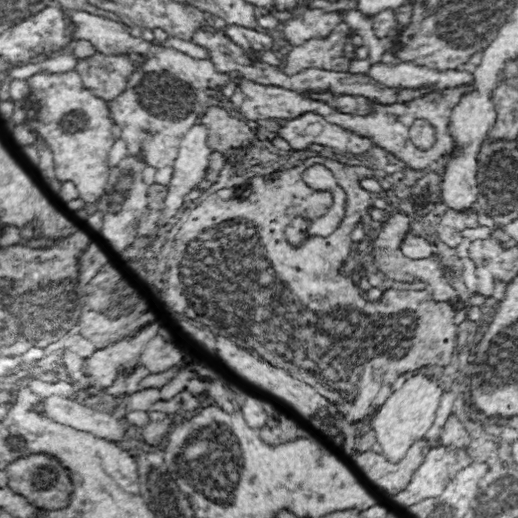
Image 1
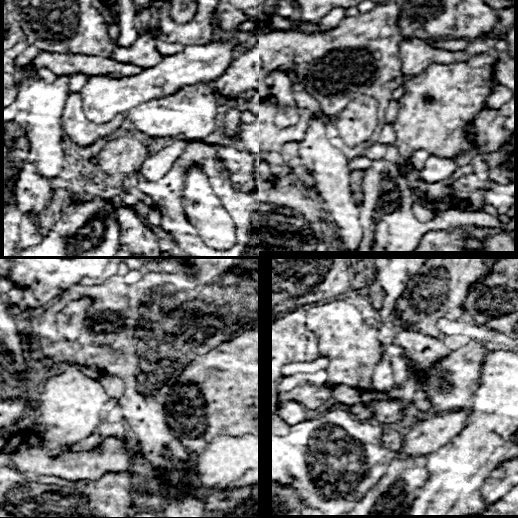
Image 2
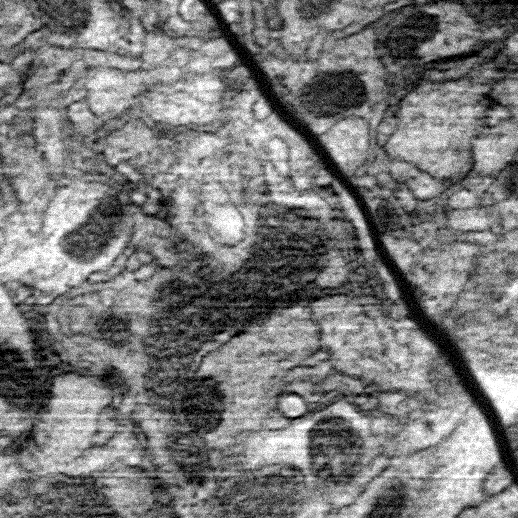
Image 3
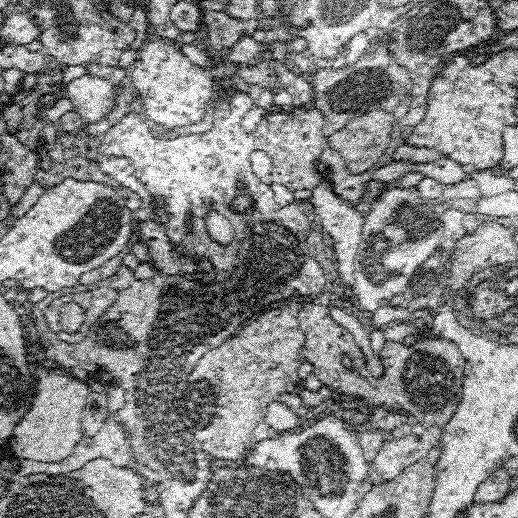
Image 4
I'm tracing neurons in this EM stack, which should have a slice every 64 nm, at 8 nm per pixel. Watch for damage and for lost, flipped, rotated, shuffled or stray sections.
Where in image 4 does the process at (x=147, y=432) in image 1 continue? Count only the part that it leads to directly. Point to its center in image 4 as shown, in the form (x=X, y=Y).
(x=371, y=442)

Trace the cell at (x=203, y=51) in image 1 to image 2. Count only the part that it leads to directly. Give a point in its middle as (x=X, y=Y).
(x=279, y=23)

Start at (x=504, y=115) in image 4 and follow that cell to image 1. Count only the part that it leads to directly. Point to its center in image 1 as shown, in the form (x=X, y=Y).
(x=77, y=125)

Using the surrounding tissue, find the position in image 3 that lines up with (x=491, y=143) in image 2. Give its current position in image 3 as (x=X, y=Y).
(x=486, y=160)

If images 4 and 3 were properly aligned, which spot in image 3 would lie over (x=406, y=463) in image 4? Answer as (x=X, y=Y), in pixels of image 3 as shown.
(x=415, y=450)

